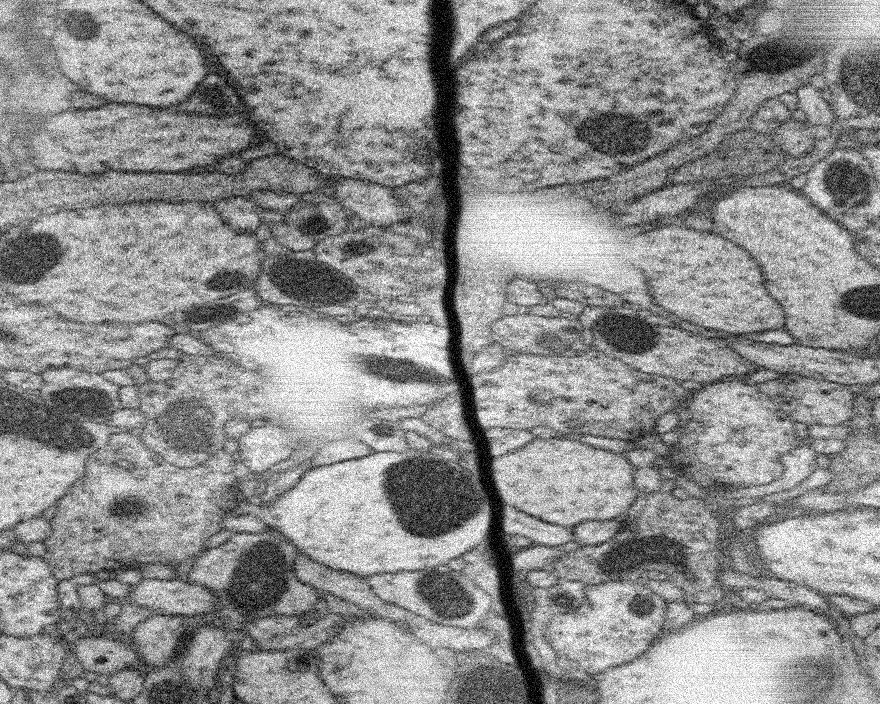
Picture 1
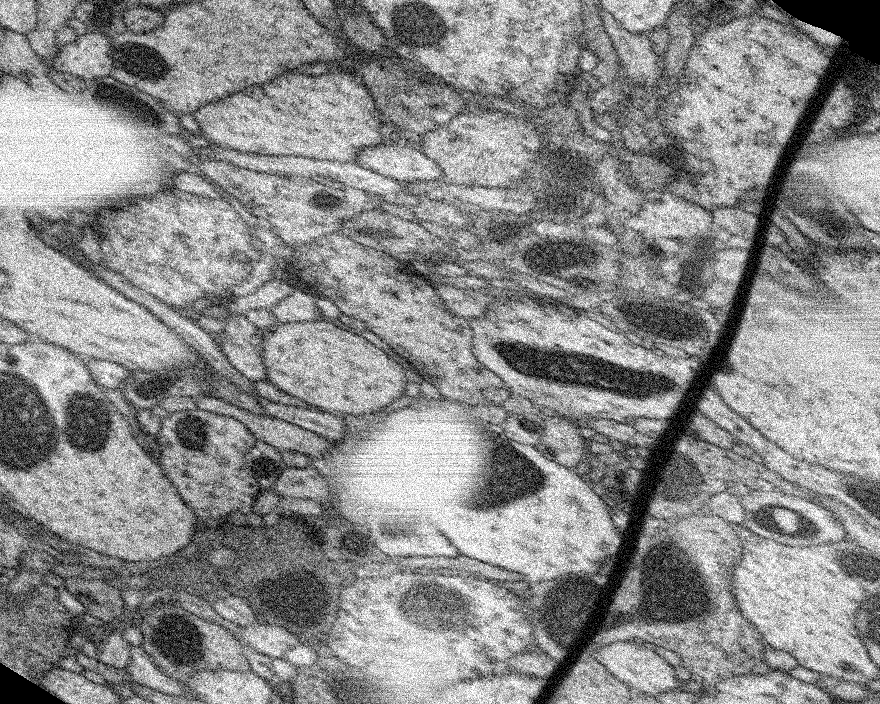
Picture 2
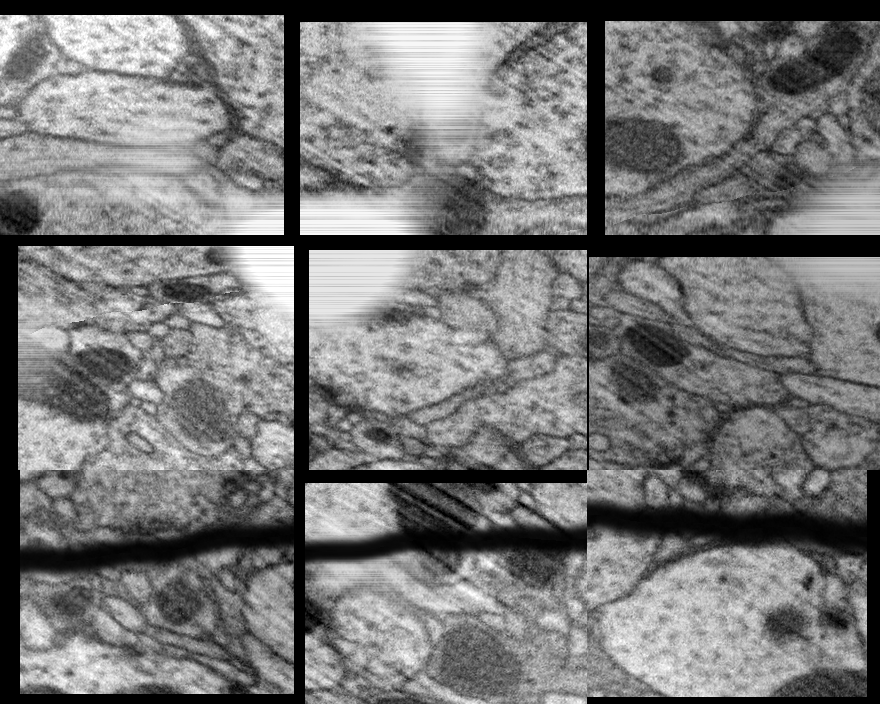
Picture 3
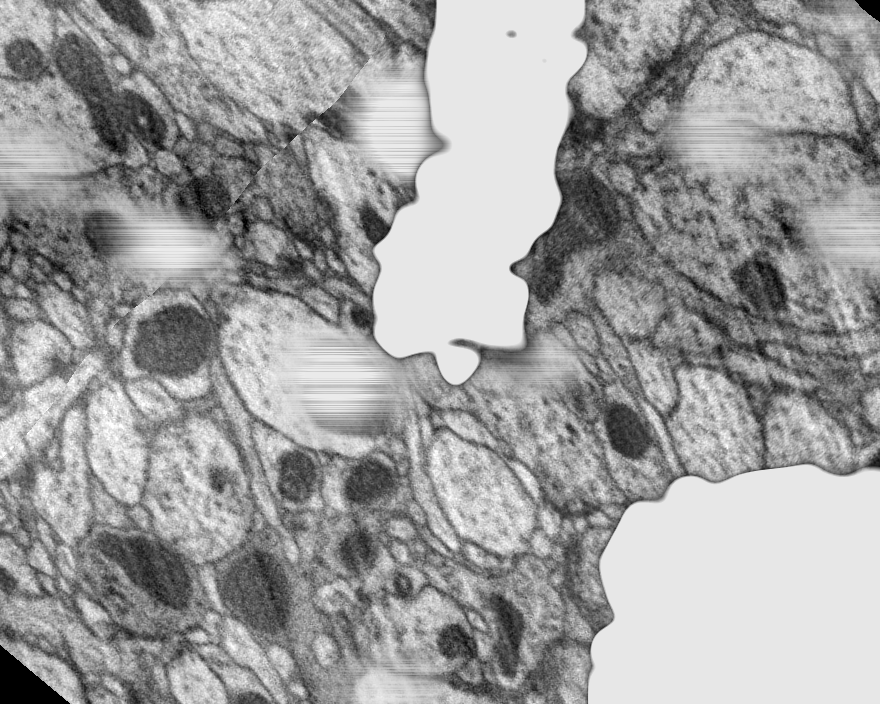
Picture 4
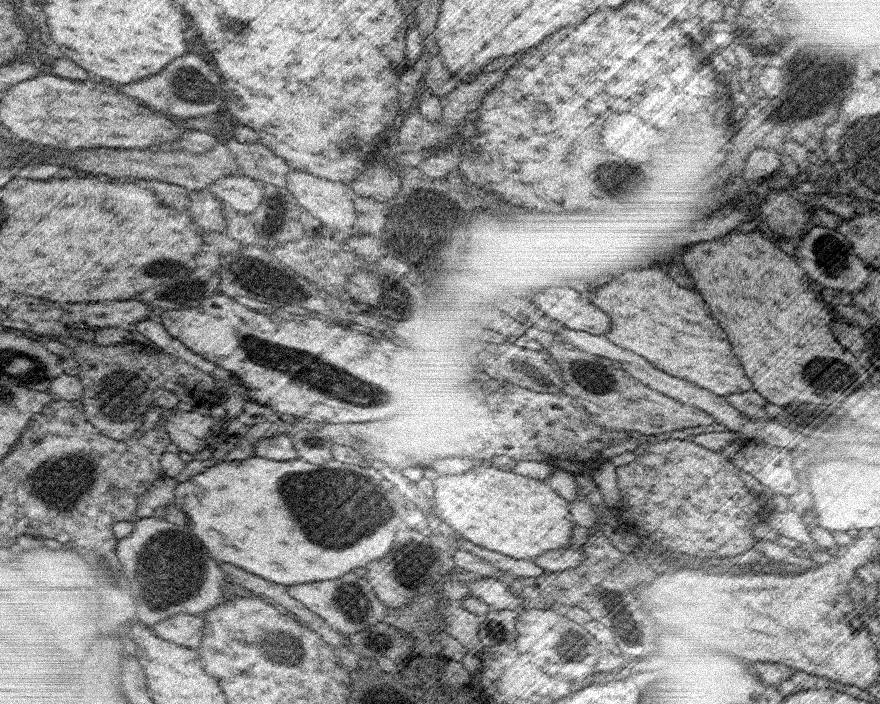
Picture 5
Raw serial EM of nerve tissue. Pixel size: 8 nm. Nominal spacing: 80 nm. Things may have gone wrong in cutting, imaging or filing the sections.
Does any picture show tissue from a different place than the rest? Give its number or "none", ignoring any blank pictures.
none

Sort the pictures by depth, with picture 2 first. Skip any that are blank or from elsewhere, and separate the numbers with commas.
2, 5, 4, 1, 3

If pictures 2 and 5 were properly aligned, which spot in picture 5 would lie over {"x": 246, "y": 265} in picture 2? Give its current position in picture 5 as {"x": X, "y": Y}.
{"x": 621, "y": 477}

